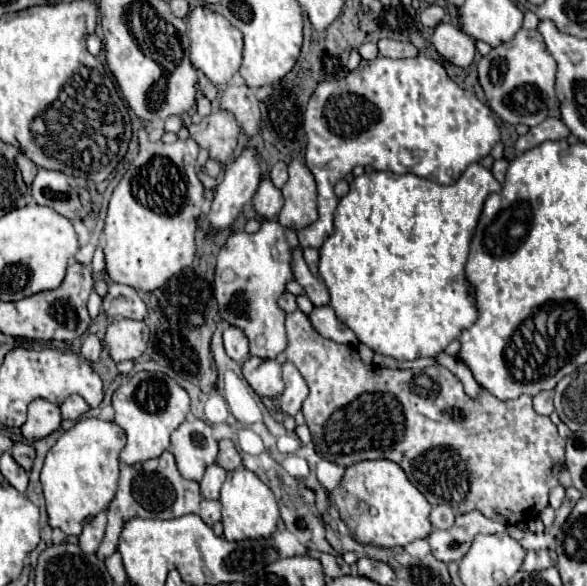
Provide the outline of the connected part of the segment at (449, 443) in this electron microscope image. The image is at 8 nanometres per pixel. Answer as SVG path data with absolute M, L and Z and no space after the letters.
M296 309L294 313L288 313L286 315L286 331L288 331L288 347L278 355L276 361L280 361L280 365L284 365L286 361L292 361L292 365L298 367L300 375L304 377L304 381L308 383L308 389L310 389L310 395L306 397L304 405L302 405L302 413L306 417L306 425L312 433L312 443L316 447L316 453L340 467L350 467L358 461L364 461L364 459L390 459L394 463L398 463L406 477L410 479L410 483L426 497L426 501L430 505L450 505L456 513L468 513L468 511L474 511L478 509L482 515L494 519L494 521L500 521L500 523L506 523L506 525L516 525L516 521L528 521L528 519L534 519L538 517L538 513L548 505L548 493L552 487L558 485L558 473L560 473L560 467L564 463L564 439L560 441L560 435L556 431L556 425L548 419L548 417L542 417L534 411L532 407L532 397L524 395L524 397L518 397L518 399L512 399L512 401L500 401L496 399L494 395L490 395L486 389L482 389L480 397L474 401L470 399L466 393L464 393L464 387L462 383L458 381L456 375L452 375L446 367L442 365L434 365L434 367L426 367L422 371L406 371L406 369L386 369L386 367L376 367L376 365L364 365L358 357L358 351L356 347L352 345L340 345L340 343L334 343L322 335L318 335L314 331L314 327L310 325L310 321L306 319L306 315Z

